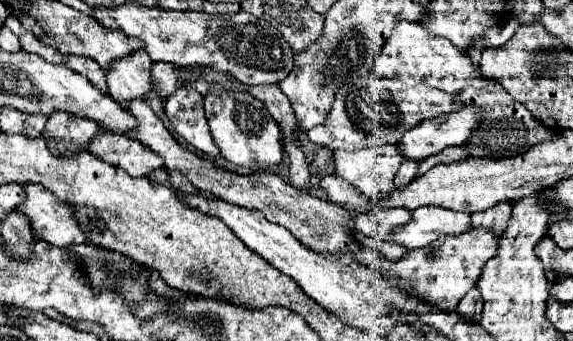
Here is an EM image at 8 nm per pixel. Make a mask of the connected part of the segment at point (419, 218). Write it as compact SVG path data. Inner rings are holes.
M423 205L413 211L407 225L393 229L393 241L407 249L419 249L441 235L463 233L467 229L471 229L471 213L455 213L451 209Z

